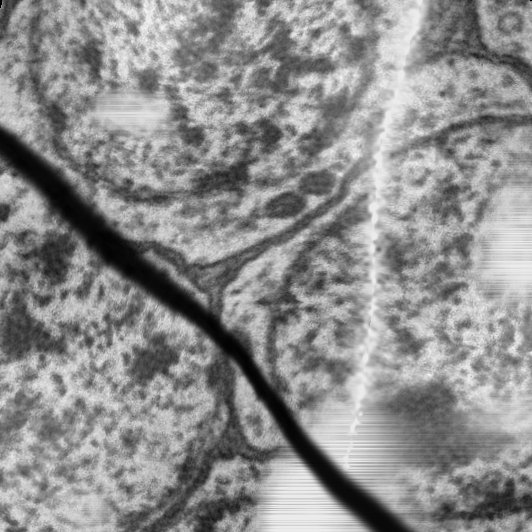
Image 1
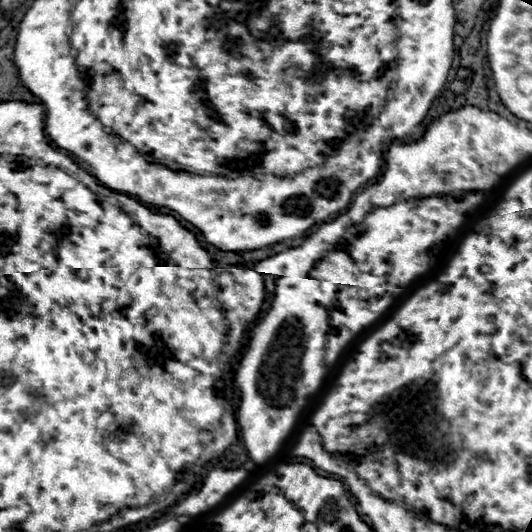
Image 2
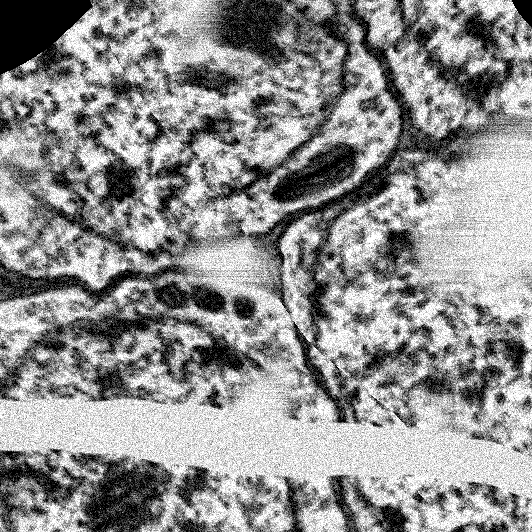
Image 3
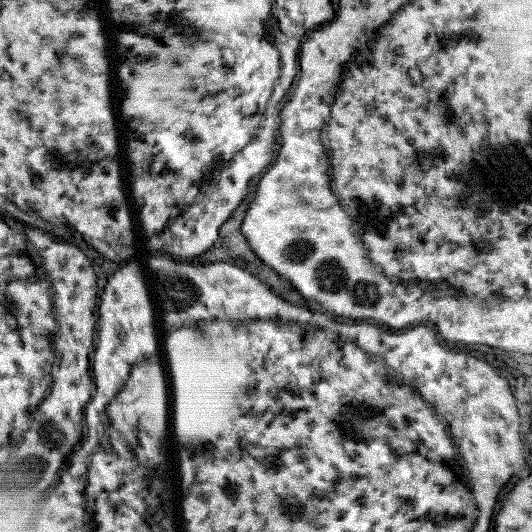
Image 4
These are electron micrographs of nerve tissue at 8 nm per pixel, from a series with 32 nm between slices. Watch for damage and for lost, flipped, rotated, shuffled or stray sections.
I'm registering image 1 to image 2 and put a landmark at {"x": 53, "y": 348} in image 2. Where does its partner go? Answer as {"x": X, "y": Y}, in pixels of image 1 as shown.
{"x": 60, "y": 378}

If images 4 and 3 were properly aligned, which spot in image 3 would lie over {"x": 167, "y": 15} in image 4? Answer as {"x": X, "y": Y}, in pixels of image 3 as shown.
{"x": 472, "y": 396}

